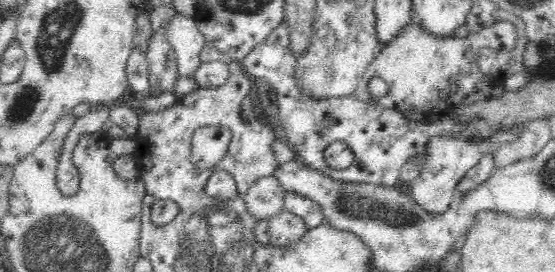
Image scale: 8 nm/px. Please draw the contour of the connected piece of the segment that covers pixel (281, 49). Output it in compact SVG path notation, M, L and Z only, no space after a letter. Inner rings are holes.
M283 22L269 34L265 43L257 44L245 58L239 61L244 74L252 80L263 78L277 90L279 116L283 126L283 139L296 152L299 160L323 171L333 179L361 181L374 185L399 185L400 170L405 161L421 151L431 137L455 138L465 132L465 123L451 116L435 123L420 125L394 109L384 108L376 102L364 102L353 95L322 99L303 91L296 77L298 60L289 51L289 30ZM333 142L345 142L353 151L354 159L345 170L329 167L323 151Z

